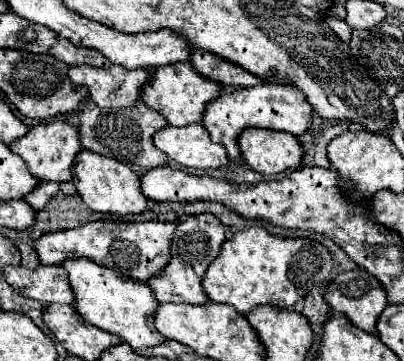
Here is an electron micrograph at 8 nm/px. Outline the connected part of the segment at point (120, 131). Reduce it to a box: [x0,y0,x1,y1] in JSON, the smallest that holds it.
[80,101,168,171]

